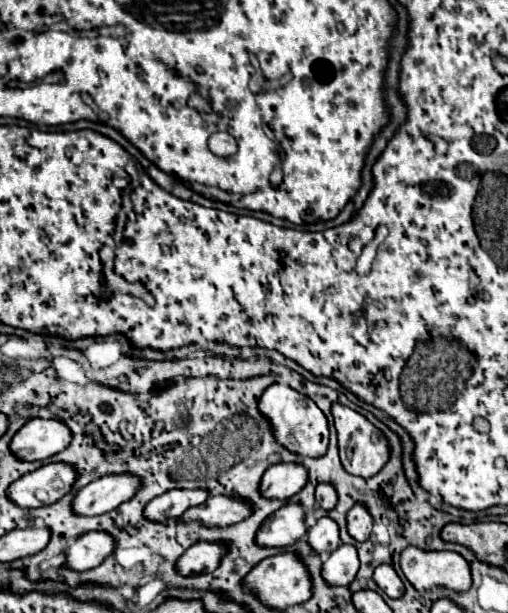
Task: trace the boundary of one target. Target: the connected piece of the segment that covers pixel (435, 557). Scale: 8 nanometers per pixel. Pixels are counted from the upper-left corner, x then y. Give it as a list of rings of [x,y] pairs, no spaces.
[[[408,546],[400,554],[400,566],[416,590],[430,590],[436,586],[468,590],[472,586],[470,564],[458,552],[428,552]]]

